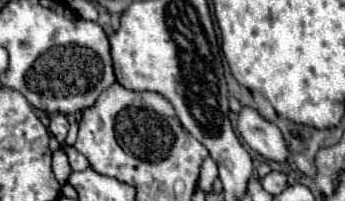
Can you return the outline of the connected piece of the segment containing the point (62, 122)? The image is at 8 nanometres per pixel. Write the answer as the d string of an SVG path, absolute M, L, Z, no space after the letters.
M57 114L51 118L51 124L49 124L49 130L51 134L63 144L65 142L65 136L67 136L67 130L69 130L69 122L65 118L65 114Z

